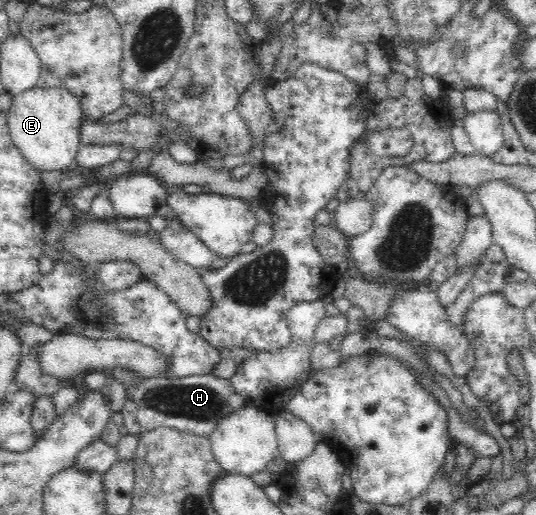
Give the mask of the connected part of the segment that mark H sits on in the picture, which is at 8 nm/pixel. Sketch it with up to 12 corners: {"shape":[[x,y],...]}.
{"shape":[[144,378],[126,391],[123,425],[209,437],[244,405],[229,379]]}

